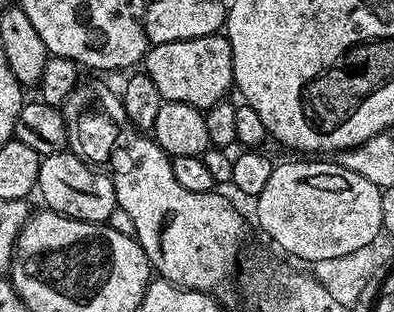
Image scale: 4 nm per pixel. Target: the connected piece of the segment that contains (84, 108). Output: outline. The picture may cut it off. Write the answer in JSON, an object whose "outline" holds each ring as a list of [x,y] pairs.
{"outline":[[[86,81],[79,82],[75,87],[73,93],[66,98],[65,103],[62,104],[61,113],[66,119],[66,141],[67,144],[72,145],[73,150],[86,163],[90,165],[98,165],[96,163],[107,163],[110,166],[108,169],[108,176],[115,186],[115,197],[117,199],[117,206],[123,207],[128,213],[128,217],[132,217],[132,225],[136,225],[136,233],[134,238],[138,240],[138,244],[144,249],[144,253],[148,257],[151,268],[156,272],[157,278],[167,279],[170,283],[175,283],[177,287],[183,287],[189,291],[205,291],[207,293],[217,292],[217,287],[222,287],[230,279],[230,274],[234,271],[234,266],[238,263],[238,250],[242,247],[242,238],[246,235],[246,223],[242,220],[242,215],[225,199],[224,196],[218,195],[217,190],[205,191],[204,193],[192,193],[192,189],[184,189],[184,185],[179,185],[176,181],[176,176],[172,174],[172,165],[170,164],[171,156],[158,148],[157,143],[149,134],[143,133],[138,128],[131,125],[128,117],[124,113],[124,105],[122,104],[119,92],[114,91],[106,83],[86,83]]]}

